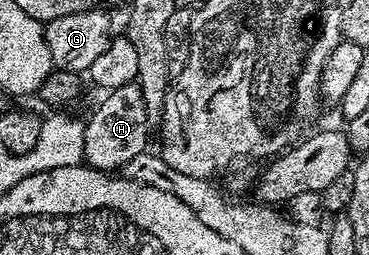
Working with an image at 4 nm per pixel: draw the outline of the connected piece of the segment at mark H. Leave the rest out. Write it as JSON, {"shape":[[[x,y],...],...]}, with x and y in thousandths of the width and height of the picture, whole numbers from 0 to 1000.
{"shape":[[[369,322],[325,337],[279,376],[287,380],[279,384],[276,412],[247,447],[244,471],[230,475],[222,620],[241,655],[309,682],[331,667],[320,659],[358,639],[393,588],[407,533],[396,522],[401,490],[390,431],[390,369]]]}

